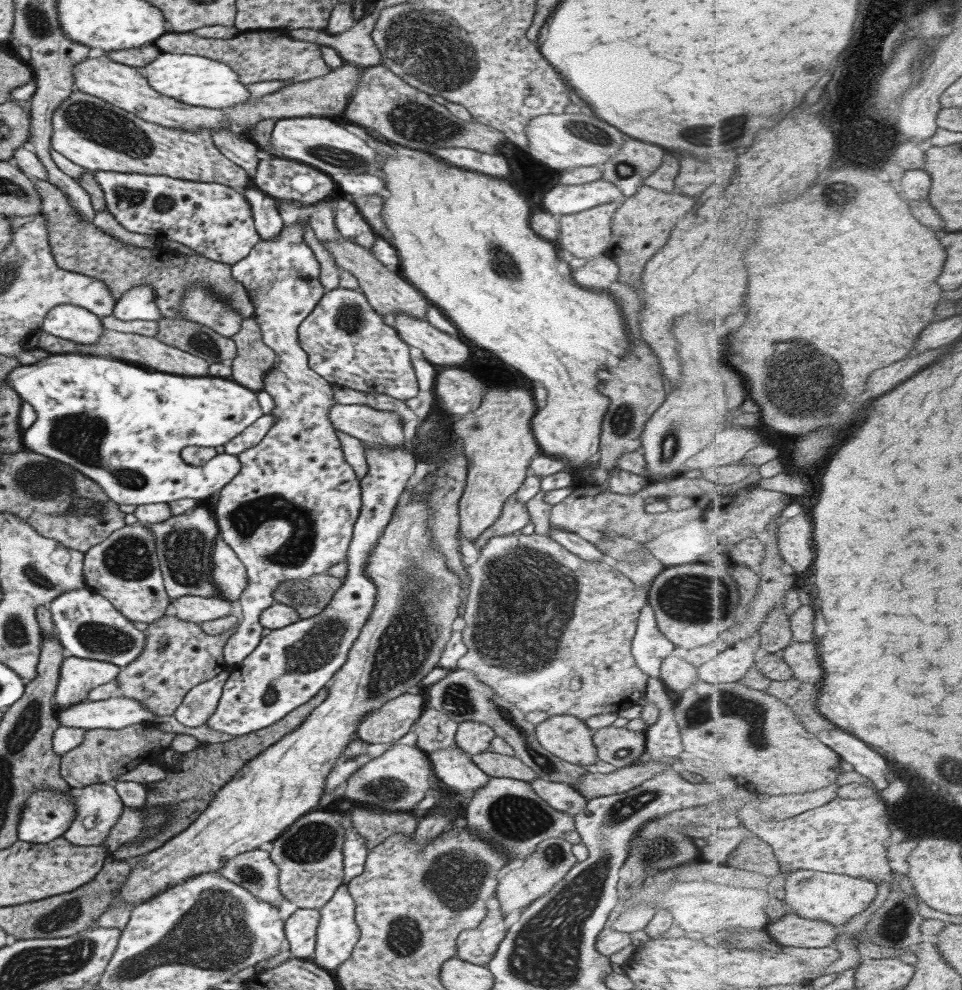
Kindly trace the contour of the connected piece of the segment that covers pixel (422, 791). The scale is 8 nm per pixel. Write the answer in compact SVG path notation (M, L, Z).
M399 744L391 747L390 750L385 751L380 756L370 759L354 772L348 778L346 791L344 791L341 798L353 802L354 806L362 805L387 811L416 812L418 802L426 796L426 791L433 786L435 778L428 754L416 746Z

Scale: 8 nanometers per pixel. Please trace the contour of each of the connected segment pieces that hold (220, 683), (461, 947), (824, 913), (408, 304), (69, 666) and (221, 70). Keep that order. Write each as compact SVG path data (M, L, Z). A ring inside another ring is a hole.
M222 671L218 676L194 686L175 710L176 720L190 728L204 726L215 713L228 677L229 671Z
M493 897L487 903L488 912L472 930L463 930L457 936L457 957L478 966L490 962L499 944L506 936L504 916Z
M812 869L796 870L783 877L786 878L783 881L786 886L786 907L794 908L804 918L824 920L840 928L854 916L866 912L878 896L878 883L870 878Z
M341 236L336 240L319 240L332 253L336 264L341 270L352 273L358 279L359 290L365 294L367 301L371 307L378 313L383 315L389 321L394 318L392 314L395 312L403 312L410 314L414 318L424 319L427 315L427 308L430 305L428 299L401 274L388 270L369 249L364 248L352 241L348 241Z
M66 654L59 670L59 683L53 697L54 707L57 709L57 721L60 724L54 731L53 736L53 750L58 756L62 757L73 748L76 748L83 741L87 729L120 730L130 725L154 720L155 714L153 712L130 698L115 697L86 702L92 690L116 679L121 669L111 662L78 658Z
M161 52L156 60L141 67L140 71L152 90L174 98L176 102L184 102L186 106L228 110L250 100L246 85L242 85L230 66L200 55Z

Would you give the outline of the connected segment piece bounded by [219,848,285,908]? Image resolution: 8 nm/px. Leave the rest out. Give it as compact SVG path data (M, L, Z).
M258 848L239 854L228 860L219 873L278 908L285 899L279 889L277 864L272 862L267 851Z

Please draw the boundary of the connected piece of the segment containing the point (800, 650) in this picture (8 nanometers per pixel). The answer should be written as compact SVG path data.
M793 641L783 655L792 665L796 678L802 682L821 685L825 680L826 670L816 642Z

